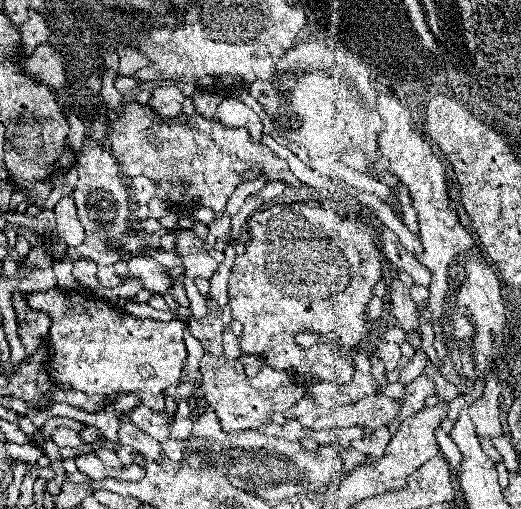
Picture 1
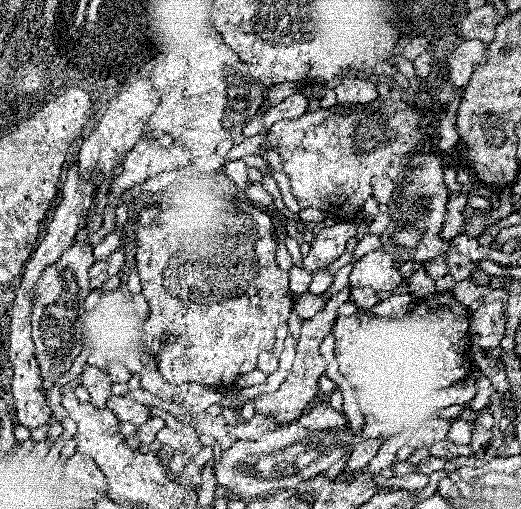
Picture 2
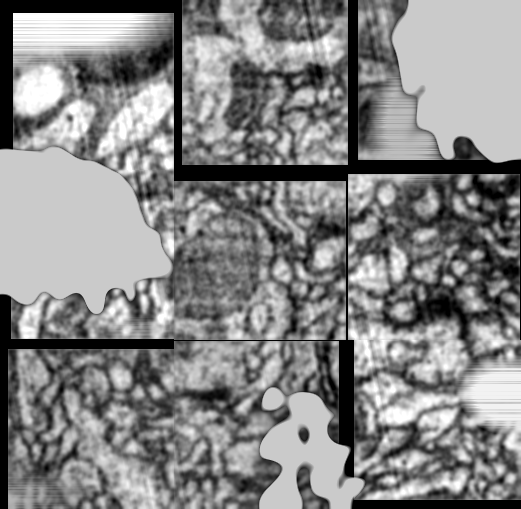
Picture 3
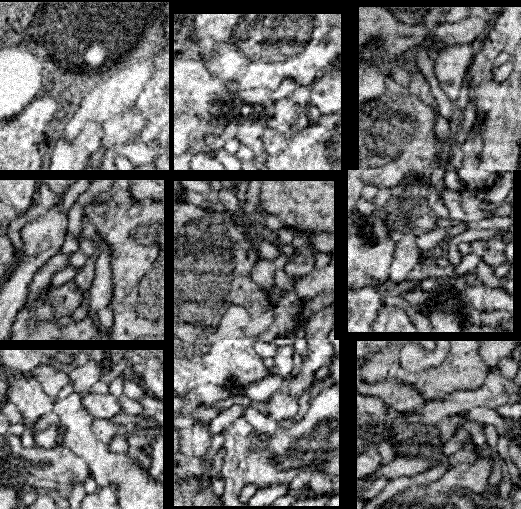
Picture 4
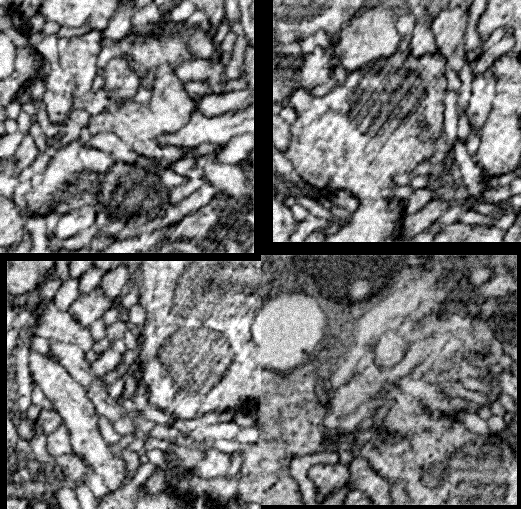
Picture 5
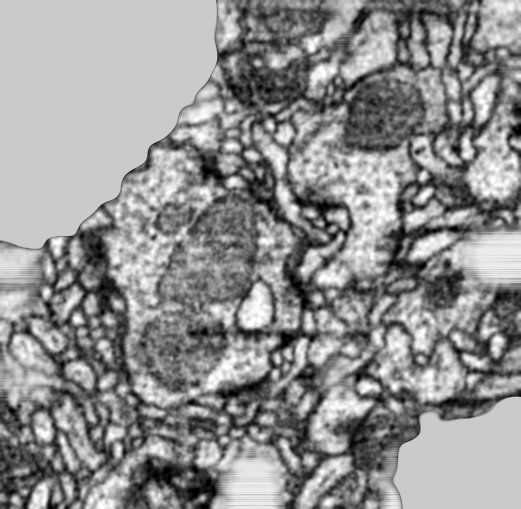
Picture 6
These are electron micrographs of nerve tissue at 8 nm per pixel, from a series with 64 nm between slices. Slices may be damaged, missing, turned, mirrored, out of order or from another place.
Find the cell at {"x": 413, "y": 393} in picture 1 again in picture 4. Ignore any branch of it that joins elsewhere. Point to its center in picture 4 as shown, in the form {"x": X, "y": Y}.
{"x": 53, "y": 380}

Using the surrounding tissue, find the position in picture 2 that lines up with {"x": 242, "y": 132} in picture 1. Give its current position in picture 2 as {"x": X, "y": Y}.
{"x": 278, "y": 132}

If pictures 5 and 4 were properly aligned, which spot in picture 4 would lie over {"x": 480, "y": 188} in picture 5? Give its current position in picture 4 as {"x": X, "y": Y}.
{"x": 456, "y": 206}

